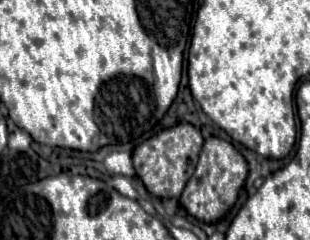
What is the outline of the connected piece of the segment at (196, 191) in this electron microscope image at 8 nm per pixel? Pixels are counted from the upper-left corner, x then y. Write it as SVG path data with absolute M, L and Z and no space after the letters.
M210 137L200 153L200 161L198 167L194 171L194 175L190 177L190 181L186 183L186 189L180 197L180 203L186 207L186 211L190 215L194 215L198 221L204 223L216 223L218 219L222 219L230 207L236 203L238 193L246 181L248 175L248 163L246 159L232 147L232 143L218 139L218 137Z

